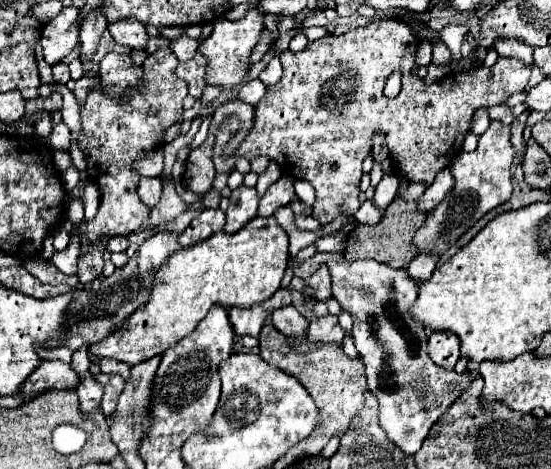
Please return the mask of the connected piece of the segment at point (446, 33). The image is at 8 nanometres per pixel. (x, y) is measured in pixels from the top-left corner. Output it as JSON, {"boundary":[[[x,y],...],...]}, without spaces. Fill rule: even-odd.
{"boundary":[[[447,24],[447,26],[441,28],[439,34],[441,34],[441,40],[449,46],[452,58],[455,60],[462,58],[461,45],[463,36],[467,34],[467,28],[465,28],[465,26],[453,26],[453,24]]]}

